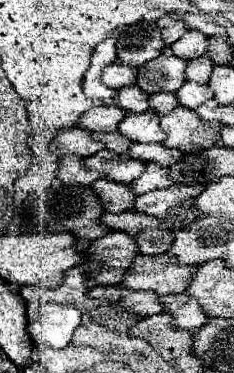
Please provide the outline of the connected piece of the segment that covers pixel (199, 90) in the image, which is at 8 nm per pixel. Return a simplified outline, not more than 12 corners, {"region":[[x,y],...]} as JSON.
{"region":[[185,82],[177,92],[181,106],[193,110],[213,98],[207,84]]}

